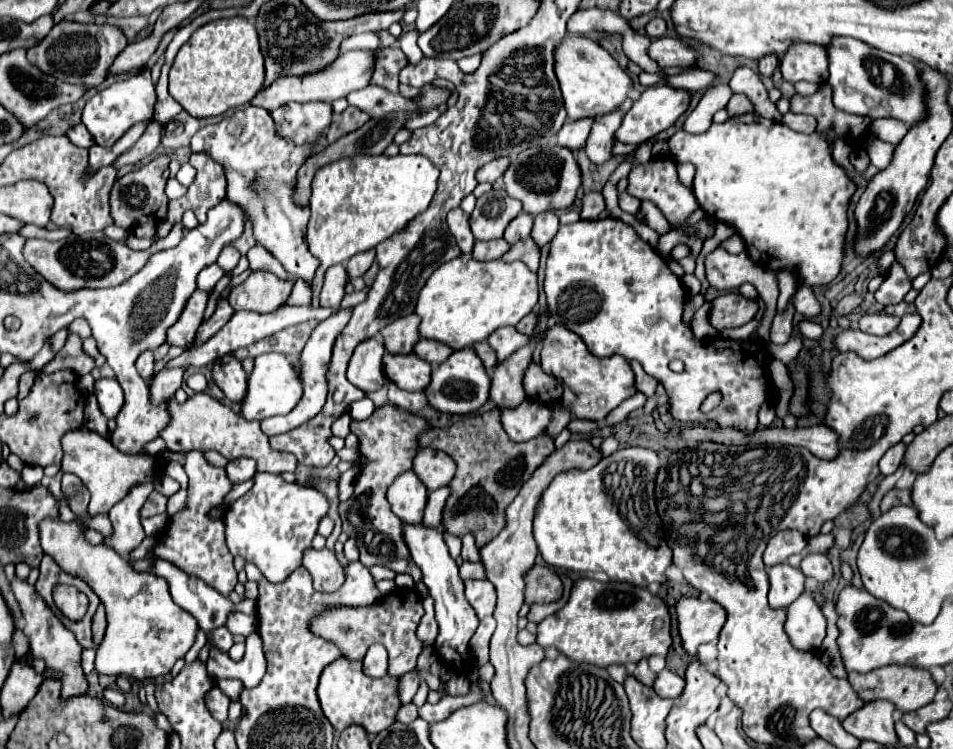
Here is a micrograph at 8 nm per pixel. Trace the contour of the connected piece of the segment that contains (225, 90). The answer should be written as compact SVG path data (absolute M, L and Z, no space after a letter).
M213 20L181 46L169 72L169 94L195 118L209 118L239 108L255 98L265 78L259 36L251 20Z

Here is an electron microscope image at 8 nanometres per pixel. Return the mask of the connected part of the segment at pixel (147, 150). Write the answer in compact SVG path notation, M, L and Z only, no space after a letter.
M153 120L153 122L147 126L145 134L139 138L139 142L137 142L127 154L123 154L123 156L115 162L115 168L121 168L121 166L125 166L125 164L135 164L135 162L139 162L141 158L149 156L159 144L161 144L161 124Z

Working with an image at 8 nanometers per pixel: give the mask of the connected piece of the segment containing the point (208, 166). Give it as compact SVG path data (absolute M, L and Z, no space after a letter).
M203 152L191 154L189 162L197 170L197 176L193 184L187 188L187 194L183 198L169 202L167 222L171 224L179 222L185 210L193 210L197 220L203 224L207 218L207 210L225 198L227 182L225 182L223 166Z

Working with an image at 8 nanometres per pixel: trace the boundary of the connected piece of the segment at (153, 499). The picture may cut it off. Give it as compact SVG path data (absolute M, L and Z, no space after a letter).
M153 492L153 494L147 498L147 502L145 502L143 510L141 510L141 516L147 518L147 516L163 514L163 512L165 512L165 506L167 506L167 496L163 496L163 494L159 494L159 492Z

